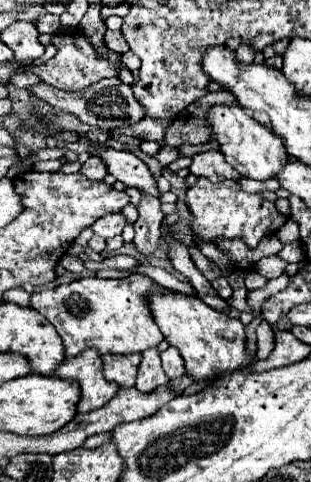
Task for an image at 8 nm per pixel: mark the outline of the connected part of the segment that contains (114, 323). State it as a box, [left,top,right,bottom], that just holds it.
[31,274,163,356]

